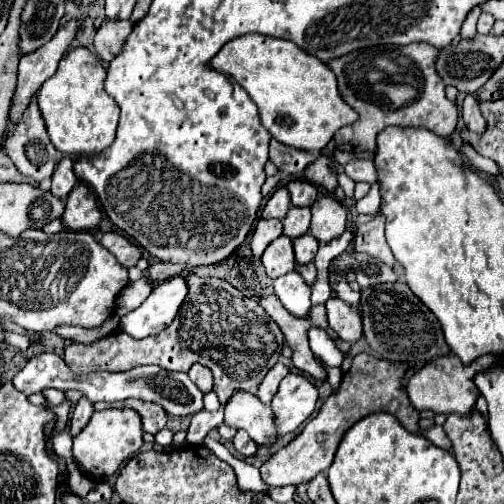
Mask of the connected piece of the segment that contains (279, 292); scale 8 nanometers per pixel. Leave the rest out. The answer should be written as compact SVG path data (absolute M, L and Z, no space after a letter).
M291 271L279 279L273 281L275 295L285 305L285 309L295 317L305 317L311 309L311 287L303 281L303 277L297 271Z

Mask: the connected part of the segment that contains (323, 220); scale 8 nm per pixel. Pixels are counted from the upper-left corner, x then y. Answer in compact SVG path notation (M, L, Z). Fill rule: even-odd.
M321 195L311 205L311 227L309 233L319 239L319 243L327 243L339 237L347 225L347 211L333 195Z

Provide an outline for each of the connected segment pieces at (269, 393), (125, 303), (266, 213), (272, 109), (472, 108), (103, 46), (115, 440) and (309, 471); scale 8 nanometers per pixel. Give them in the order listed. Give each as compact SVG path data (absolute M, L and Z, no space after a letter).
M277 363L277 365L265 375L265 379L261 381L261 387L257 389L257 397L261 399L263 405L269 405L269 403L271 403L273 395L277 393L277 387L279 387L281 379L283 379L287 373L289 373L289 369L287 369L283 363Z
M141 277L137 283L129 283L125 291L121 291L121 295L117 297L117 309L115 309L117 317L123 317L129 311L137 309L149 297L149 293L151 293L151 283L145 277Z
M279 187L279 189L271 195L271 199L267 201L267 205L263 207L261 217L263 217L263 219L271 219L271 217L283 219L283 217L287 215L289 207L291 207L289 191L287 191L287 187Z
M263 35L237 37L221 47L211 61L213 69L231 75L259 107L265 129L289 147L303 151L321 151L345 125L357 121L357 113L341 99L337 77L329 65L301 51L295 43Z
M467 95L463 101L463 121L465 127L477 135L485 133L485 119L479 111L479 101L473 95Z
M103 19L97 35L95 35L95 51L103 61L111 61L113 55L121 49L121 43L125 41L125 35L129 35L129 29L133 27L127 19Z
M105 409L95 411L89 423L79 435L73 437L73 457L85 469L91 479L109 479L125 459L131 459L143 445L143 429L137 411L125 409Z
M367 353L355 355L353 365L349 373L343 377L341 387L327 397L323 407L319 409L317 417L311 419L301 435L297 435L289 445L285 445L279 453L271 455L261 465L261 479L267 485L291 485L291 483L309 483L315 475L329 469L333 463L333 455L337 451L337 445L345 431L353 427L359 419L371 415L371 413L391 413L399 419L401 425L407 427L411 433L421 433L419 429L419 413L411 407L405 391L403 391L403 375L407 365L391 363L385 359L371 357Z

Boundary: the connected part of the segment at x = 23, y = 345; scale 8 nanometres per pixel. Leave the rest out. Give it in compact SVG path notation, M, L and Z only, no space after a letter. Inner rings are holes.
M6 331L5 343L13 347L19 347L19 349L23 351L23 349L27 349L27 347L29 347L29 337L27 337L27 335Z

